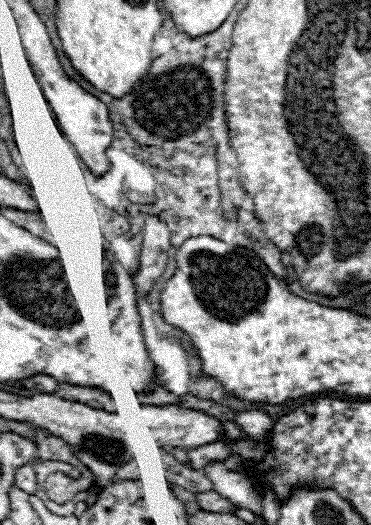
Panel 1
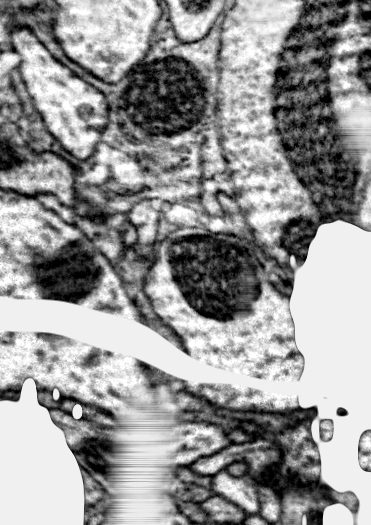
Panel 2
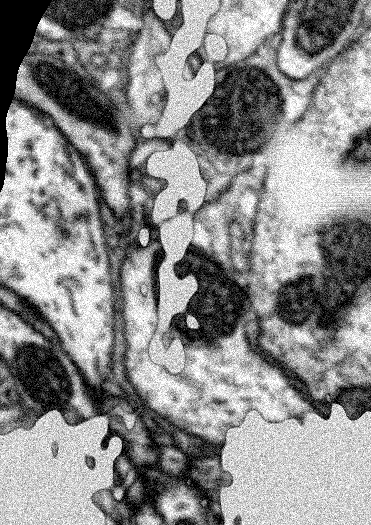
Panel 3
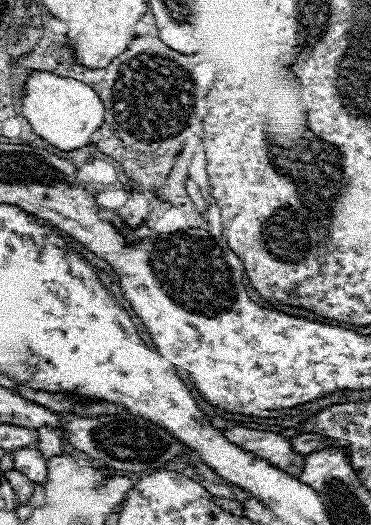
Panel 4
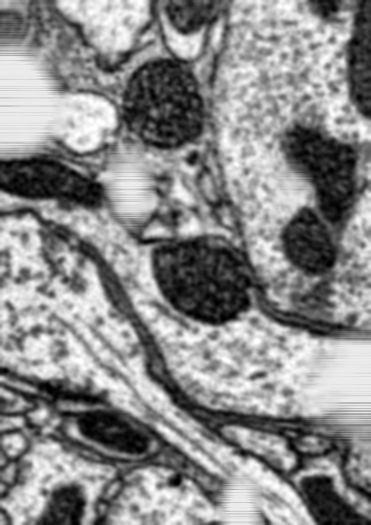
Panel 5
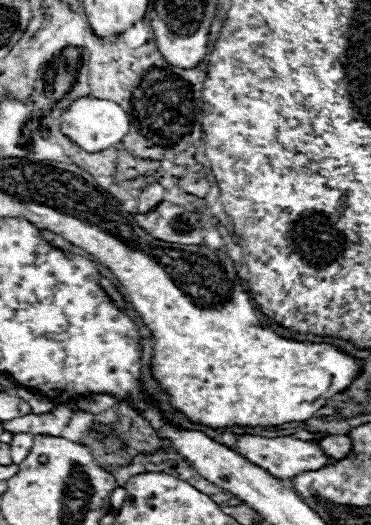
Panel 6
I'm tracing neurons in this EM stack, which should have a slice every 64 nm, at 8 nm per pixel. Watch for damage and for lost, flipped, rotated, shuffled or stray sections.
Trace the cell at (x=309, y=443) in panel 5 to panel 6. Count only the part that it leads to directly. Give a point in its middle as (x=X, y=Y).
(x=337, y=447)

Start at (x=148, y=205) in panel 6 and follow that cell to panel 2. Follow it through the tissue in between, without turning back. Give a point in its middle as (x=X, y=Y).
(x=146, y=220)

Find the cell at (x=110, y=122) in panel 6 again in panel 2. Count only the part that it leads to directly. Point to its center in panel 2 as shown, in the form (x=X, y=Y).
(x=75, y=113)

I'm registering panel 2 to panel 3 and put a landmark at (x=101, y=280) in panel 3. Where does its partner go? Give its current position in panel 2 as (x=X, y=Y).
(x=126, y=305)

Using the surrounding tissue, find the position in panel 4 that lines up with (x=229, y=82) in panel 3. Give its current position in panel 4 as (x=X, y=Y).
(x=124, y=78)

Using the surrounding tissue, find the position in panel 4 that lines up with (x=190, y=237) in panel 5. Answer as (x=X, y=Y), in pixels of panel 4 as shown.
(x=176, y=229)

